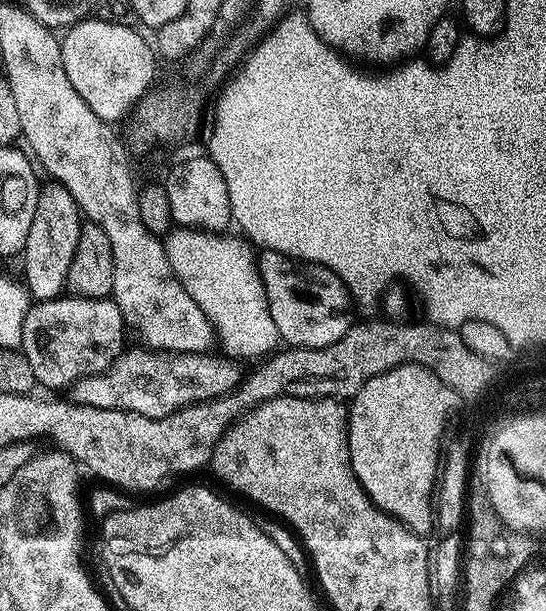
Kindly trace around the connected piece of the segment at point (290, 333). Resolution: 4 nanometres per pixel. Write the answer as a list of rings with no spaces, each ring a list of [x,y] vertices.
[[[272,249],[262,250],[257,260],[269,303],[269,315],[273,315],[280,338],[284,342],[287,340],[288,346],[296,349],[329,347],[351,329],[353,298],[346,283],[332,269],[326,269],[322,263],[301,261],[298,256]]]

